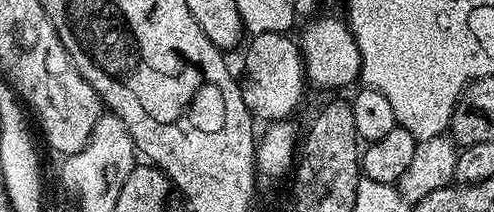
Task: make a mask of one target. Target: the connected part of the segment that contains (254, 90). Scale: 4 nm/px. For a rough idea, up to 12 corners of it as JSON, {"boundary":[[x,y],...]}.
{"boundary":[[254,34],[242,100],[266,122],[291,117],[307,87],[298,44]]}

